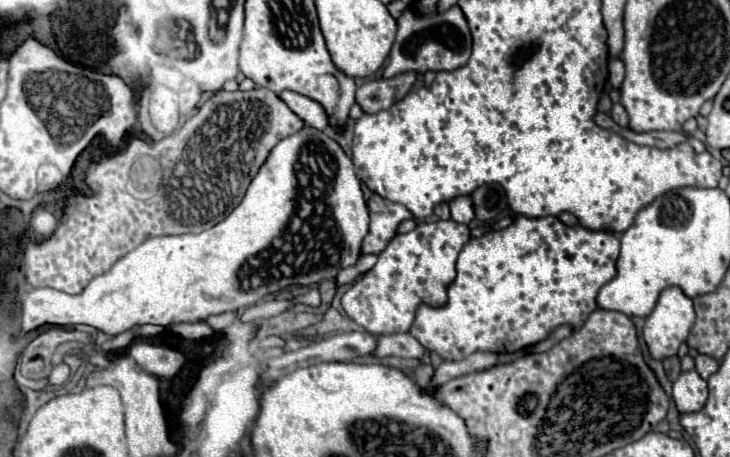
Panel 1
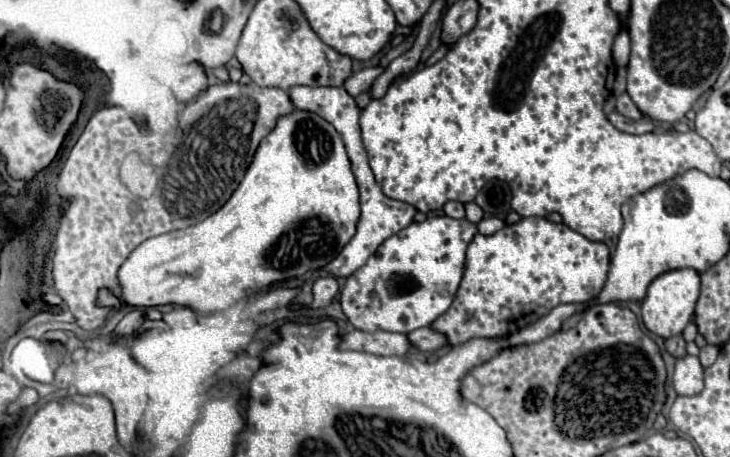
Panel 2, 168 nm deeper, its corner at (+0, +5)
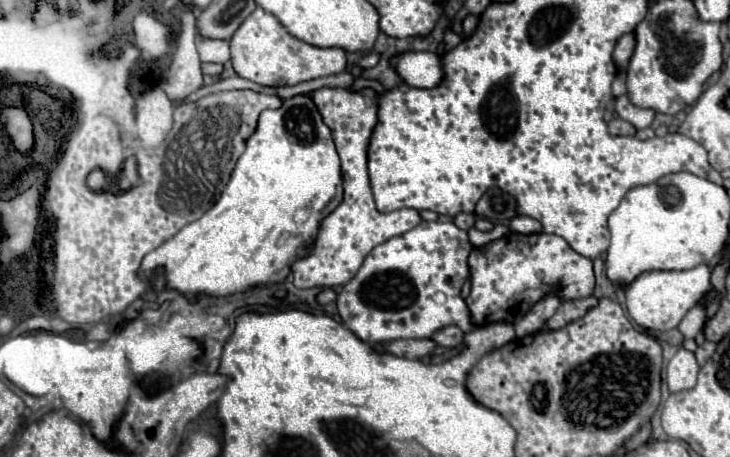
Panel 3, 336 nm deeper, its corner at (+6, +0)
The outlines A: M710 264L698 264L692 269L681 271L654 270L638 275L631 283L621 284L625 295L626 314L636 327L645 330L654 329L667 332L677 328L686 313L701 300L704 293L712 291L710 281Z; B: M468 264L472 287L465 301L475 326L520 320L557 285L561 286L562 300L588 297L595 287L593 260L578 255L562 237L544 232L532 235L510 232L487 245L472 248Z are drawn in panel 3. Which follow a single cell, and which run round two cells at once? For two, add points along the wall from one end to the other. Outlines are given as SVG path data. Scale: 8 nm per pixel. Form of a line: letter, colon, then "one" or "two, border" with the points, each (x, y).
A: one
B: one

